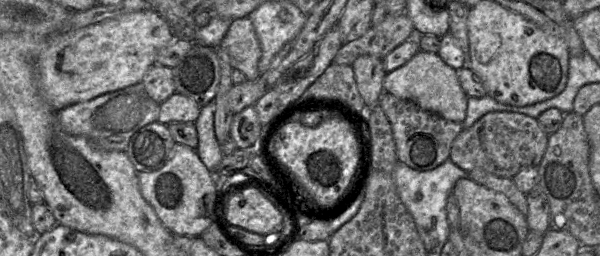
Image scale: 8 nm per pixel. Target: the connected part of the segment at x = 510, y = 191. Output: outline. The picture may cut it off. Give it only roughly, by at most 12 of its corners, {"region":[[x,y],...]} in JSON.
{"region":[[480,168],[467,176],[504,194],[523,215],[526,195],[512,178],[498,177]]}

